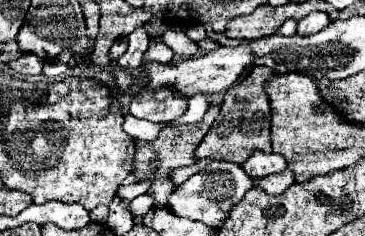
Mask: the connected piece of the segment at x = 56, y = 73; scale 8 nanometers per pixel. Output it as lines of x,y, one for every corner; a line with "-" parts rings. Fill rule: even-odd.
45,61
45,67
43,67
43,75
49,77
49,79
57,79
61,75
65,75
69,67
65,63
59,63
59,61

